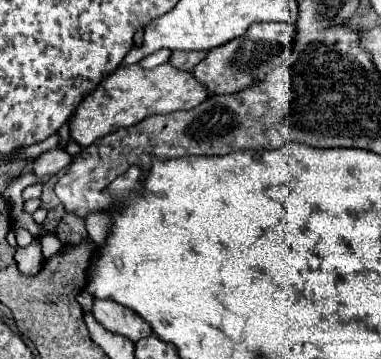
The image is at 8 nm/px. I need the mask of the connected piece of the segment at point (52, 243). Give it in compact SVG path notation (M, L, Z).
M44 235L44 237L40 237L40 243L42 243L42 253L44 253L44 257L48 259L48 257L52 257L56 251L60 251L60 247L62 247L62 243L60 243L60 239L58 239L58 235Z

